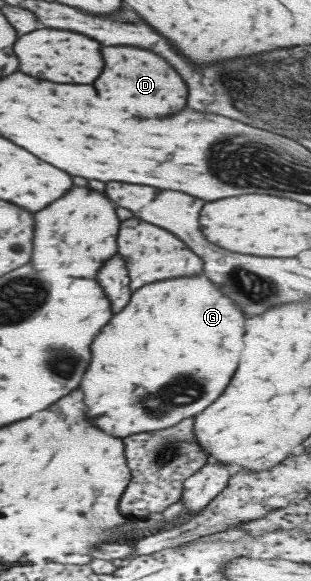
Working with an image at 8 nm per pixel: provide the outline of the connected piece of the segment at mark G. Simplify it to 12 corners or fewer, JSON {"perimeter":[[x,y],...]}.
{"perimeter":[[204,275],[147,283],[80,389],[114,437],[206,409],[244,313]]}

